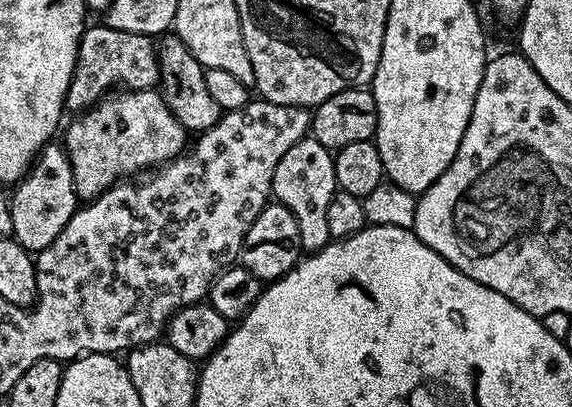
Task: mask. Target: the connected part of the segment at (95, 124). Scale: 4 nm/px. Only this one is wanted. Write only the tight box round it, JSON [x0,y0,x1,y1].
[61,88,189,202]

